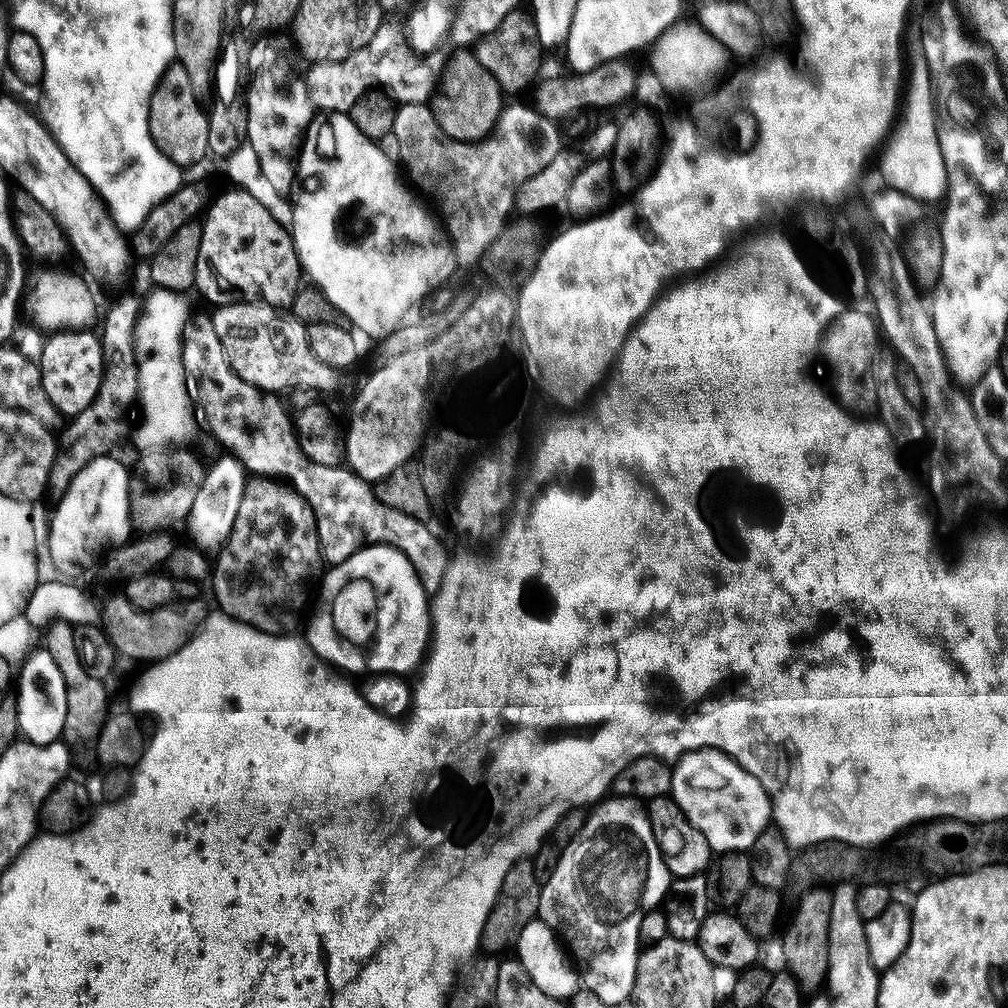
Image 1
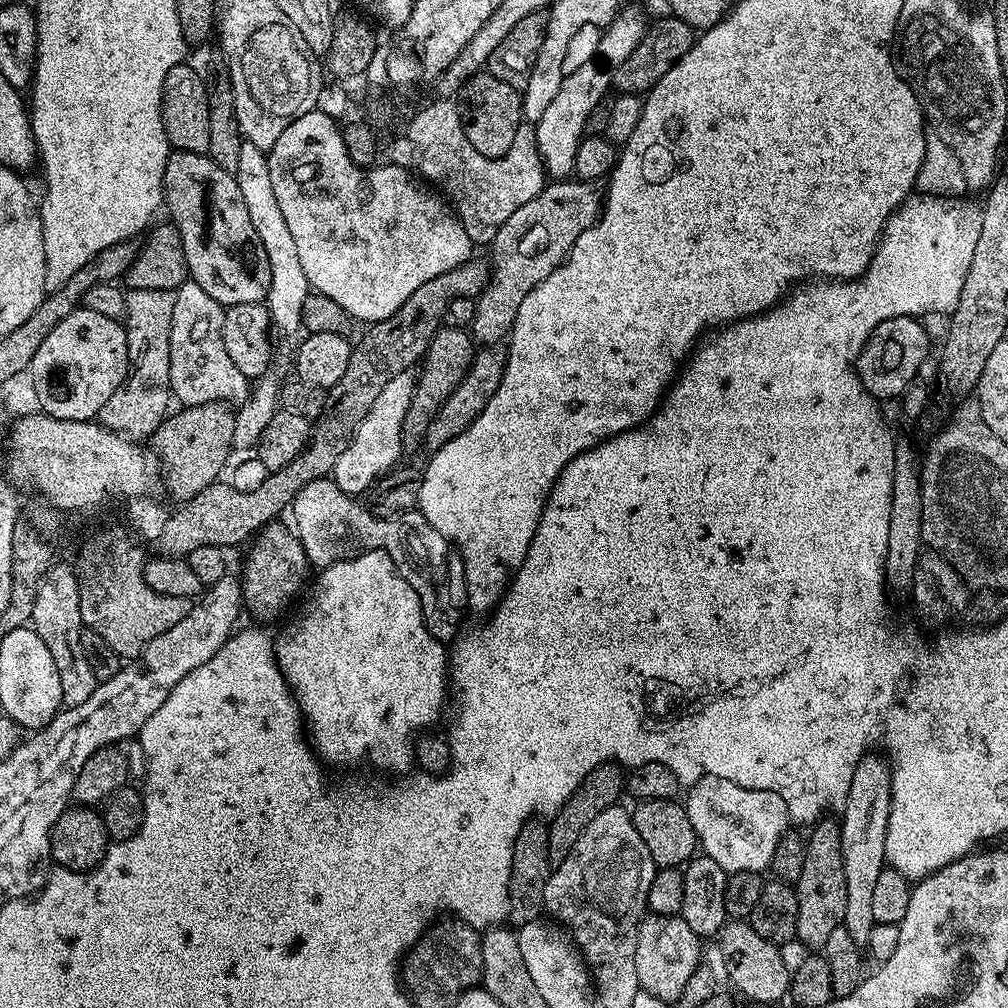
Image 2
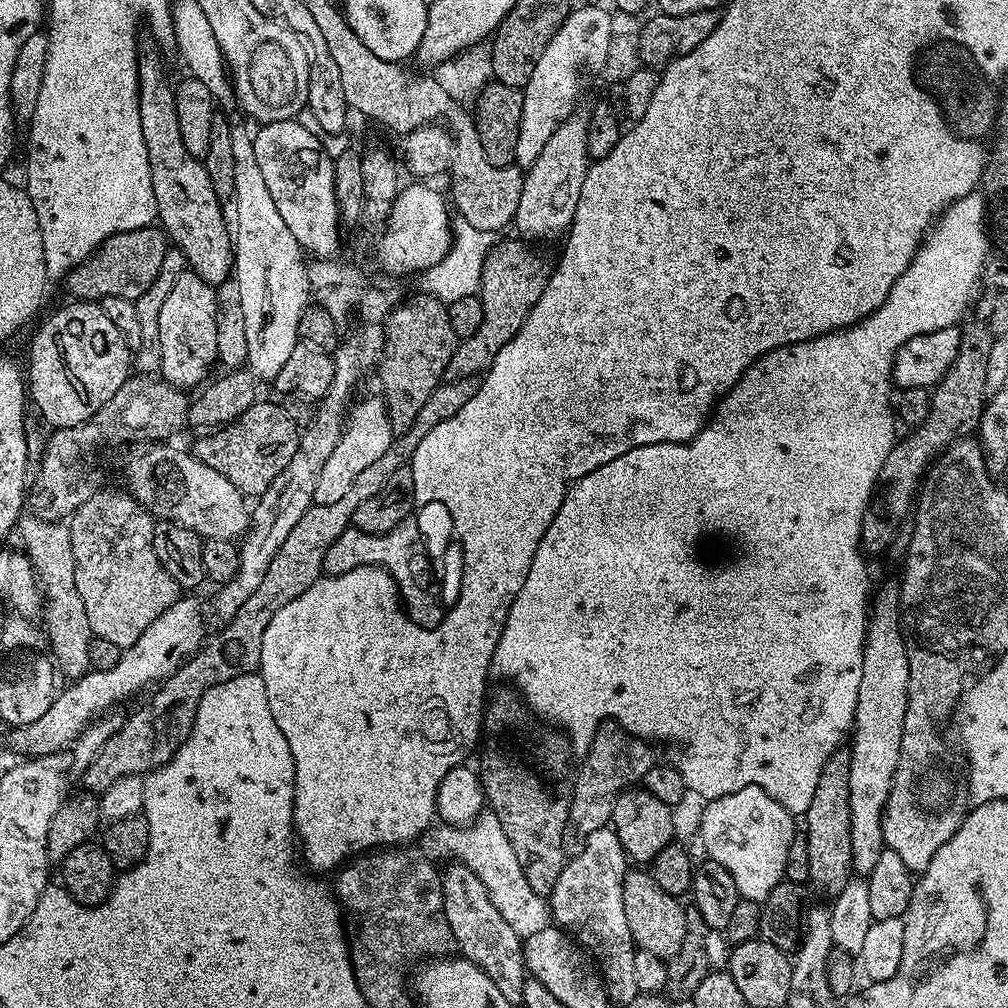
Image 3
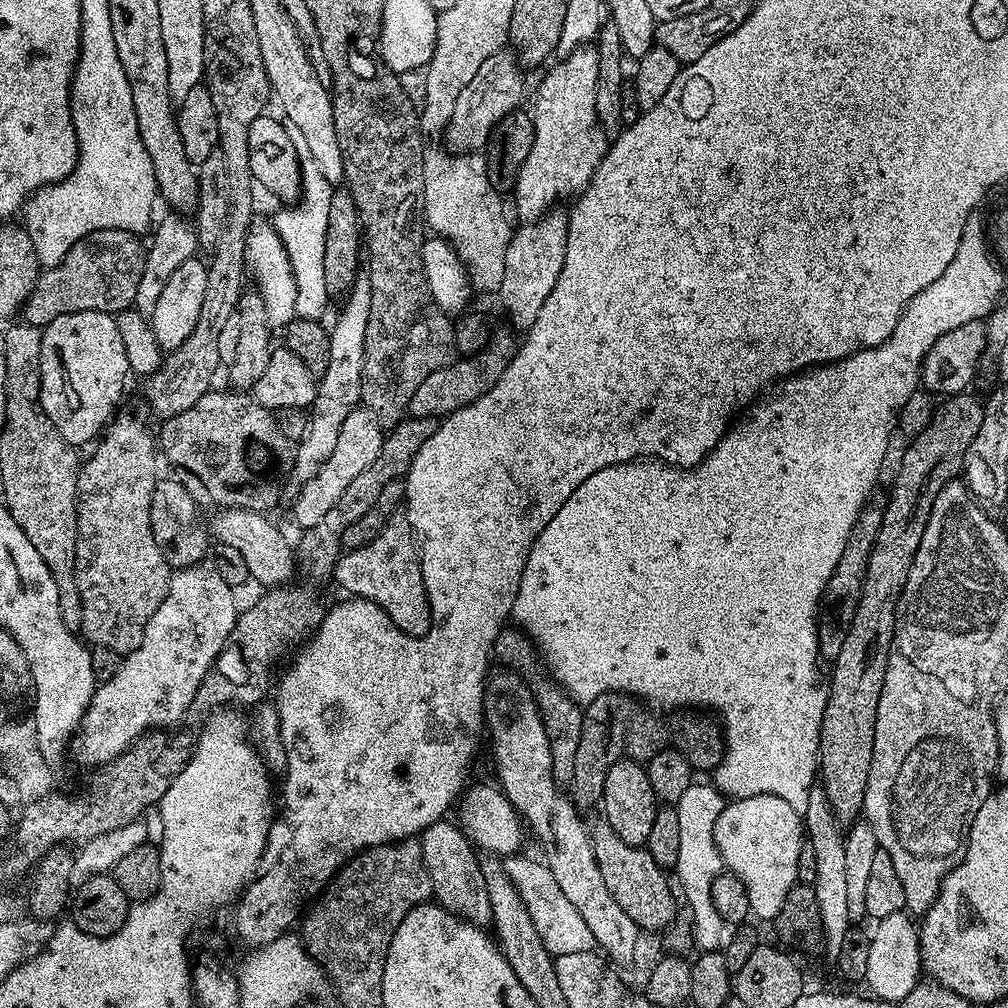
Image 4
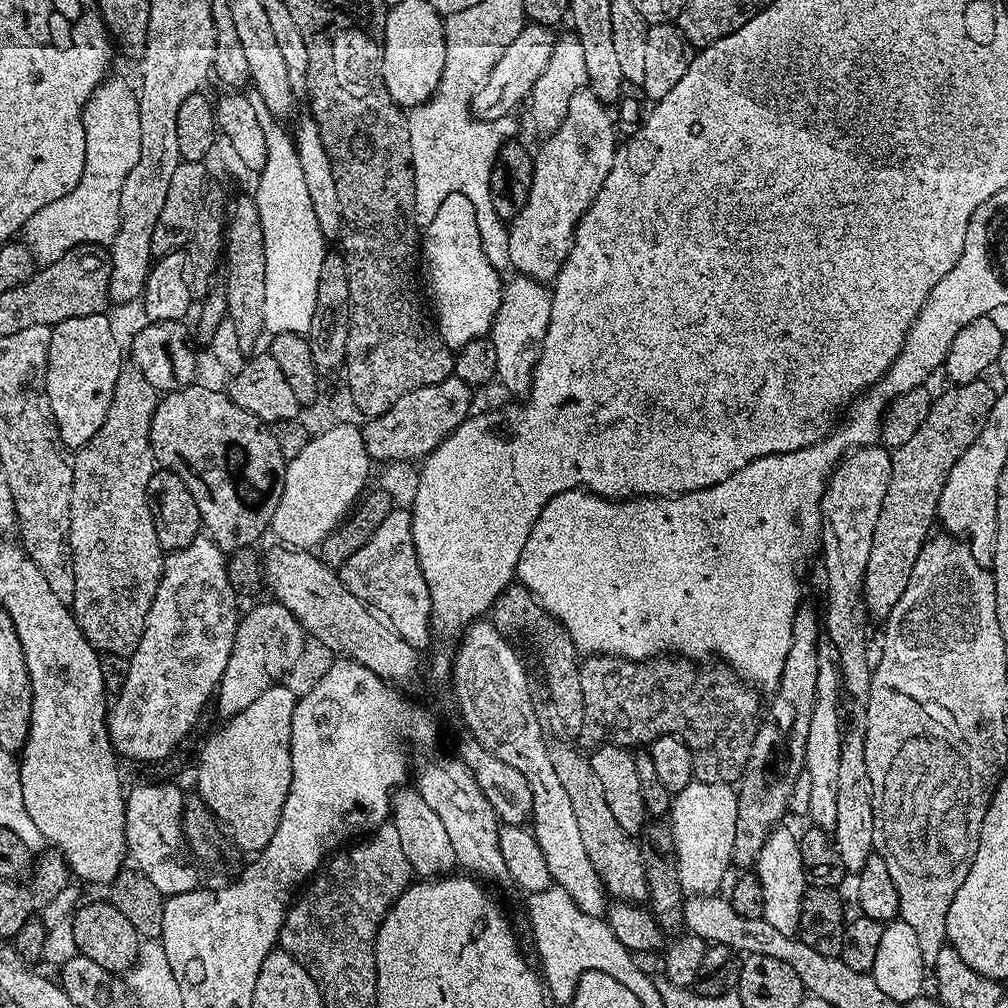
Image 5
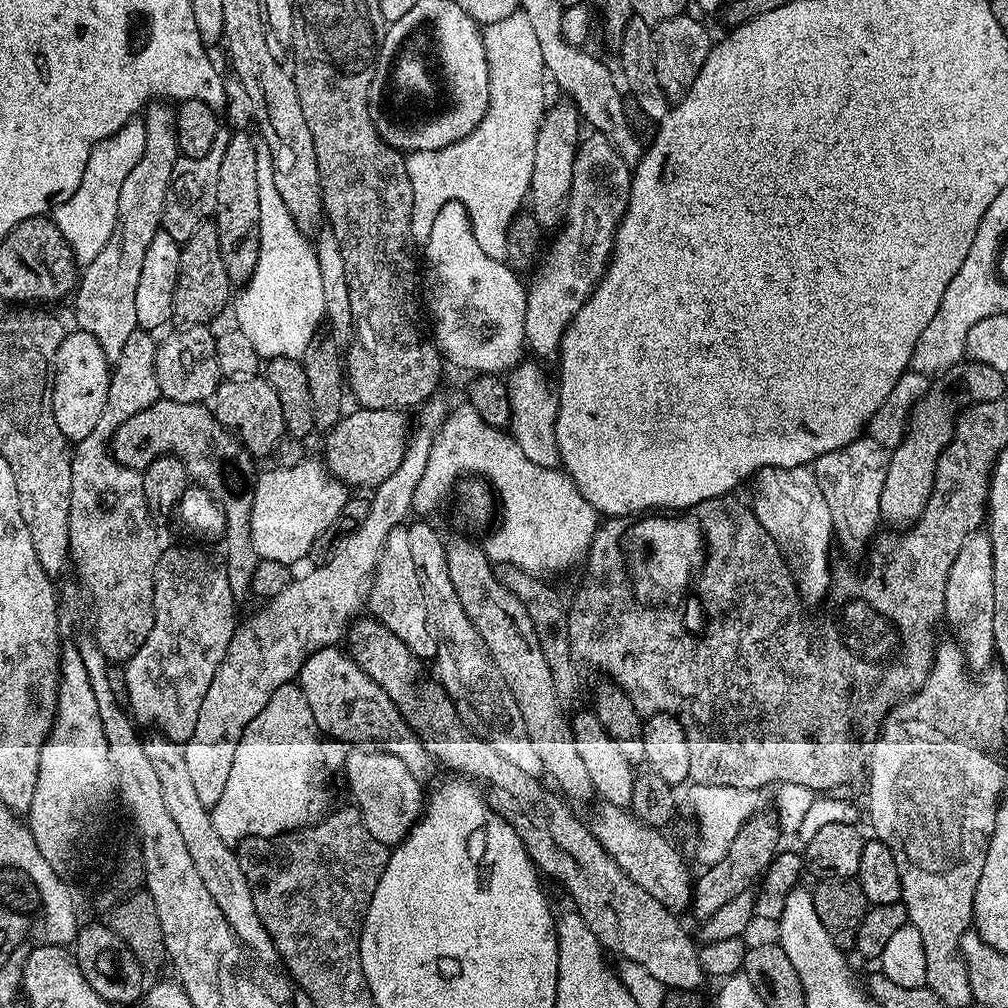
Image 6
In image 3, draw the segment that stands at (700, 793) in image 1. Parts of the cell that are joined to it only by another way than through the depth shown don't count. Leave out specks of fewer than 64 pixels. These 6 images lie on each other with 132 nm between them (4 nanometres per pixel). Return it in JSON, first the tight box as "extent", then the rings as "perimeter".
{"extent":[700,784,798,902],"perimeter":[[[753,784],[734,790],[734,794],[709,800],[703,807],[700,840],[708,851],[707,859],[730,870],[730,878],[734,878],[734,886],[738,886],[743,899],[762,902],[784,879],[786,854],[790,854],[790,842],[798,835],[793,813]]]}

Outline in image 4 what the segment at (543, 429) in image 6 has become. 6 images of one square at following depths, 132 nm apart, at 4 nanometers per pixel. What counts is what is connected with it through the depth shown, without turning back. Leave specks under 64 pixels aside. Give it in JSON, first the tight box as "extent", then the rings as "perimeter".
{"extent":[498,210,568,330],"perimeter":[[[549,210],[539,220],[521,223],[511,233],[511,240],[506,250],[505,274],[498,291],[498,297],[508,316],[512,319],[513,329],[526,330],[542,310],[542,302],[554,290],[554,282],[562,272],[562,262],[566,258],[566,238],[568,237],[568,212]]]}

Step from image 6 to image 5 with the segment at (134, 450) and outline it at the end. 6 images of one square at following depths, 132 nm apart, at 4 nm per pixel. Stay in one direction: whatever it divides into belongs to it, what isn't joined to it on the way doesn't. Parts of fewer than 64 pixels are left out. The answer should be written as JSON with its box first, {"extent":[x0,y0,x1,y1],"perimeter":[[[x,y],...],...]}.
{"extent":[150,382,286,548],"perimeter":[[[196,382],[177,392],[161,395],[150,422],[150,447],[161,469],[180,474],[193,472],[208,487],[208,492],[201,491],[198,496],[200,519],[211,539],[221,548],[251,548],[263,532],[269,531],[286,482],[286,457],[278,450],[278,438],[274,438],[271,427],[250,414],[250,410],[242,410],[227,391],[203,388]]]}

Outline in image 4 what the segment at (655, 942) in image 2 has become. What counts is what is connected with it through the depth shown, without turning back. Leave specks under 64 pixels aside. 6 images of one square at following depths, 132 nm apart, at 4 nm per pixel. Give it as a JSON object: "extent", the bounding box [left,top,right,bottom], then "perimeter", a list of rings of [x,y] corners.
{"extent":[590,822,678,933],"perimeter":[[[606,822],[599,823],[590,828],[592,849],[614,902],[618,902],[618,906],[622,906],[622,910],[626,910],[626,914],[630,914],[645,933],[667,929],[676,919],[678,900],[676,902],[672,897],[672,888],[664,877],[667,876],[665,869],[658,867],[654,858],[650,858],[647,847],[630,846],[622,842],[622,838],[618,838]]]}

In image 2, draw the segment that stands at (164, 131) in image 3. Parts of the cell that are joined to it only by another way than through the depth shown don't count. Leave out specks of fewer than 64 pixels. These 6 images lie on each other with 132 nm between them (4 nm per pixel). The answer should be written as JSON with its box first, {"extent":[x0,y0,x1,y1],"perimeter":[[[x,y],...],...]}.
{"extent":[164,151,271,304],"perimeter":[[[173,151],[164,171],[164,198],[171,223],[182,234],[191,280],[219,304],[258,304],[267,297],[271,282],[268,260],[258,247],[254,225],[233,173],[222,170],[211,156]]]}

